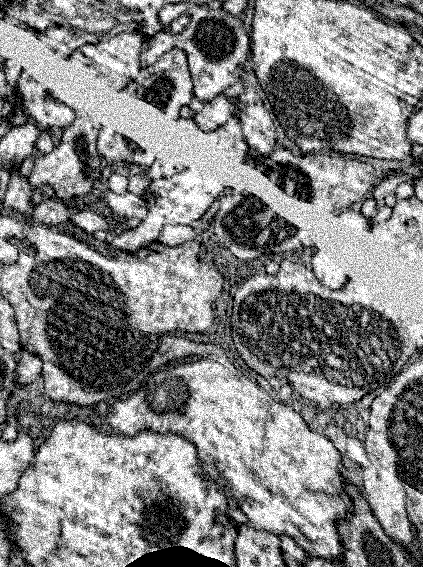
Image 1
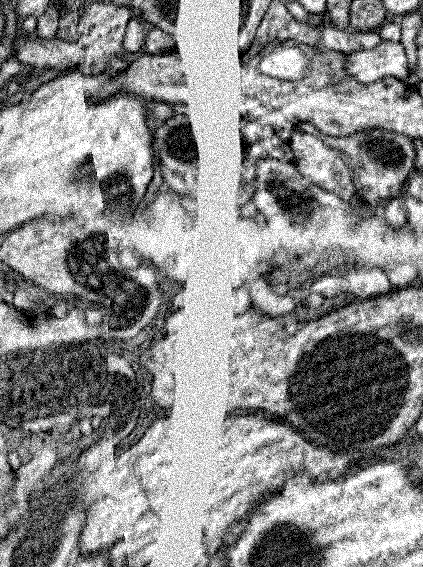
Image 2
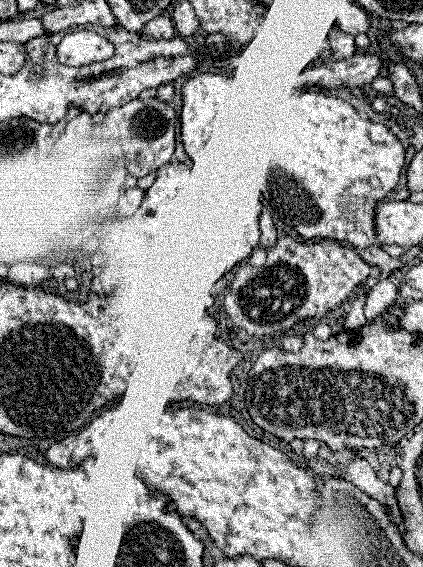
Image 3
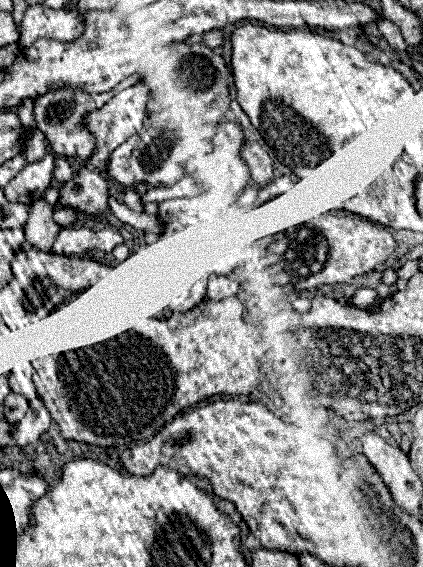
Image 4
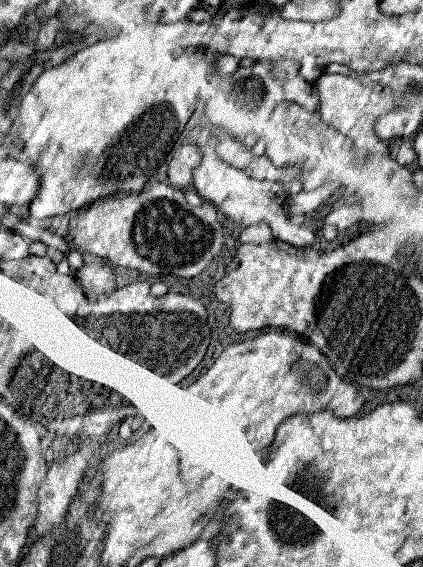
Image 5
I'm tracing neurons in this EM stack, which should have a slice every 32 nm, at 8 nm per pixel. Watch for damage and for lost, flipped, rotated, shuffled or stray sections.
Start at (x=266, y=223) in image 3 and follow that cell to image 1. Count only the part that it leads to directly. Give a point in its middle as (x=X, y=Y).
(x=258, y=124)

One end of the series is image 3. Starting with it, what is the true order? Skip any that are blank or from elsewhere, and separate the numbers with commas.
3, 2, 4, 5, 1

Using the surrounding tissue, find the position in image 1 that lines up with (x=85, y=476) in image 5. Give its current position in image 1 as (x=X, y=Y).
(x=354, y=468)

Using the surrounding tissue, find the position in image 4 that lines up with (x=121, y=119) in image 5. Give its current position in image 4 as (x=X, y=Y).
(x=316, y=112)

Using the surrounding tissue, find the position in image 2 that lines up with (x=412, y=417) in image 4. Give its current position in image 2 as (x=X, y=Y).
(x=4, y=436)

